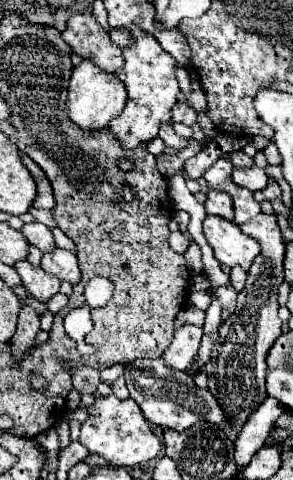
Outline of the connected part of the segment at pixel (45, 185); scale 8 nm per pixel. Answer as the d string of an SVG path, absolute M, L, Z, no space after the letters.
M22 156L22 162L30 170L30 174L36 180L36 186L38 186L38 196L36 196L36 200L34 200L32 206L36 206L36 208L48 208L48 210L54 208L54 192L52 192L52 186L48 182L46 174L40 170L40 166L32 158Z

